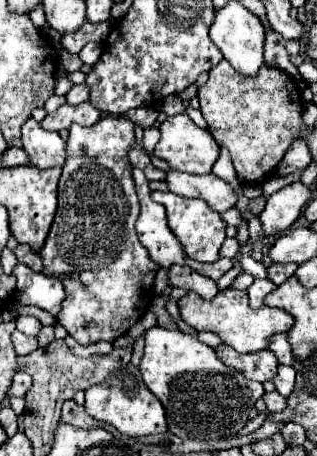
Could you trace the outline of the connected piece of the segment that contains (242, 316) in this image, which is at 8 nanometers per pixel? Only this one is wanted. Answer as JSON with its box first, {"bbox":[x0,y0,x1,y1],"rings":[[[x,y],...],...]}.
{"bbox":[179,289,295,353],"rings":[[[225,289],[217,297],[205,301],[197,293],[187,293],[183,299],[179,299],[179,309],[181,309],[181,319],[195,327],[197,331],[213,331],[217,333],[227,345],[231,345],[239,353],[255,353],[267,349],[269,341],[277,333],[287,333],[295,319],[283,309],[273,309],[273,307],[261,307],[261,309],[251,309],[247,291],[237,291],[237,289]]]}

